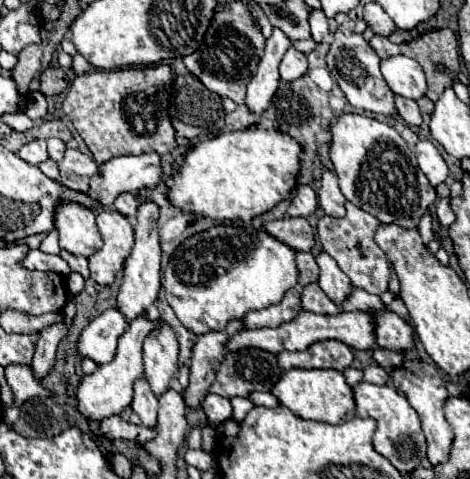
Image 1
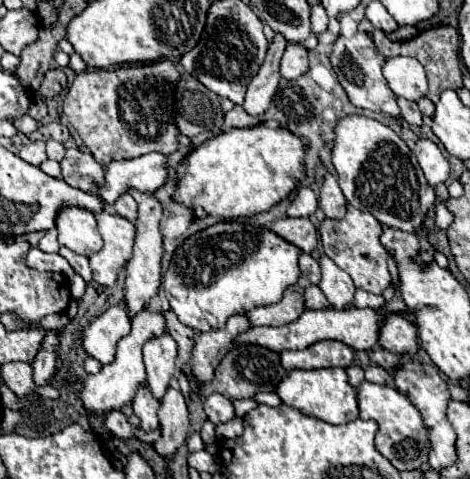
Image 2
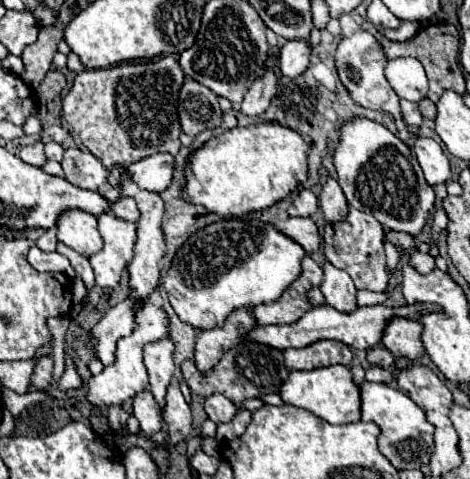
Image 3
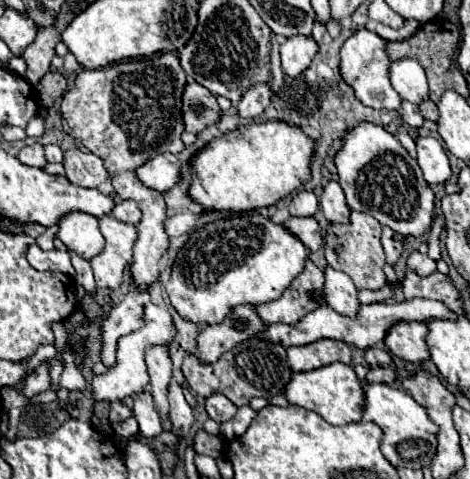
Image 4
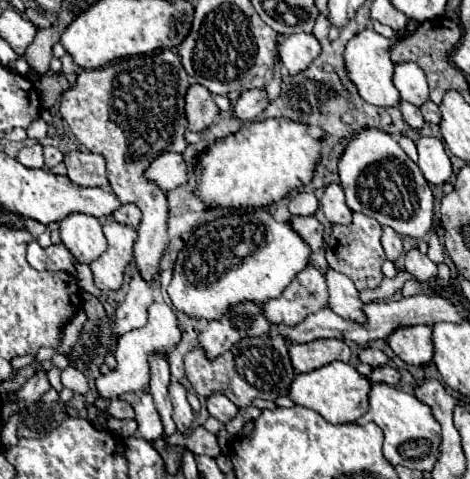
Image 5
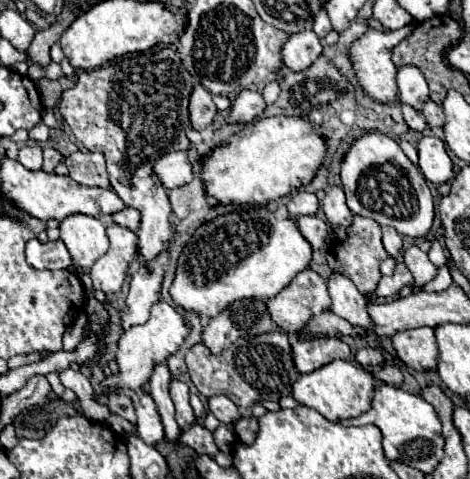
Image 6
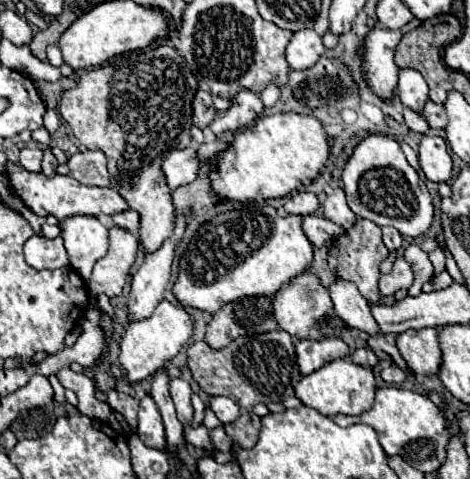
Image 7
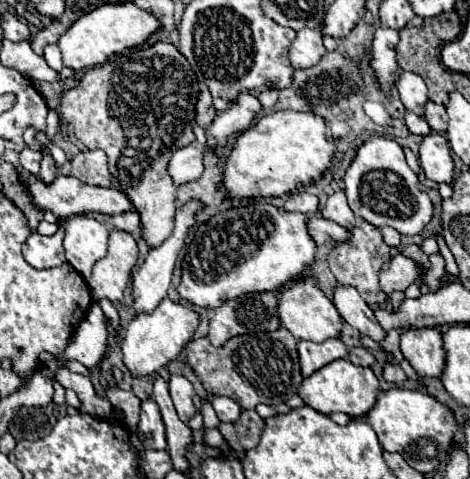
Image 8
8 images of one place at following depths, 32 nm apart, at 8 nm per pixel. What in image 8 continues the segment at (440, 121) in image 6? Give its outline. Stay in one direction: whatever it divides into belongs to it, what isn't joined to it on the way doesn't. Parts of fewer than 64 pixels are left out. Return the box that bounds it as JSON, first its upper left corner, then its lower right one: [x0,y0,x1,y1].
[426,102,448,132]

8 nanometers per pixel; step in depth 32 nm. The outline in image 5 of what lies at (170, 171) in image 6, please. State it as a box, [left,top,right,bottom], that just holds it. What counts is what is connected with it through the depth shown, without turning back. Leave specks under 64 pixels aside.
[146,152,188,190]

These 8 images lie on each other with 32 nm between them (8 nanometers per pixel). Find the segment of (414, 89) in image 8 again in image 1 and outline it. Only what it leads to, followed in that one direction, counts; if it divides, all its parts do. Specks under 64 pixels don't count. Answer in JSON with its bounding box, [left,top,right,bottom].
[382,56,426,100]

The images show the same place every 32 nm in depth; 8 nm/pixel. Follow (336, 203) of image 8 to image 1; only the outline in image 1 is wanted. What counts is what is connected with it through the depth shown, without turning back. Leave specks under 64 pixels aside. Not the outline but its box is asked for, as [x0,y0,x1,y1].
[318,170,346,218]

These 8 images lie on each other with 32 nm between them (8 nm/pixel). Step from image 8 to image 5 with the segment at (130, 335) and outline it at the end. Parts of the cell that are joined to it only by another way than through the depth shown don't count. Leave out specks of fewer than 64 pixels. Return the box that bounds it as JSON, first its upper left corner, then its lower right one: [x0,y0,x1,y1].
[96,304,182,398]

